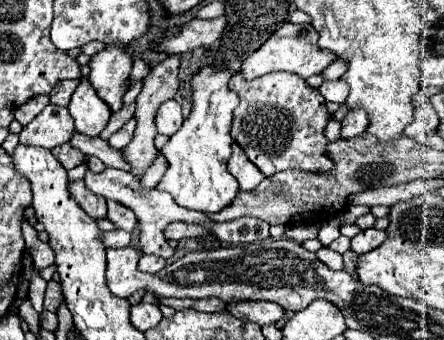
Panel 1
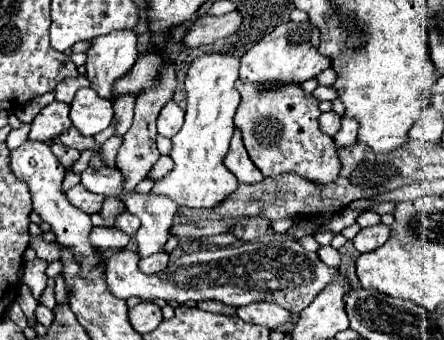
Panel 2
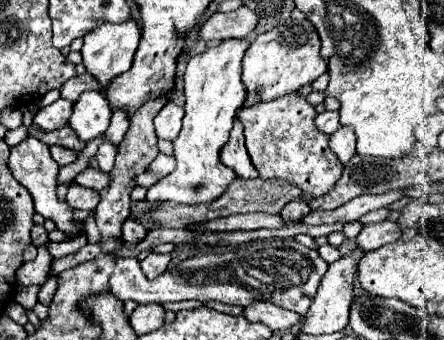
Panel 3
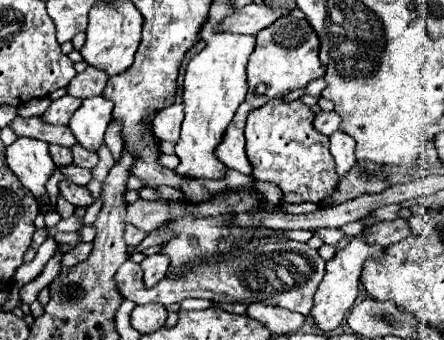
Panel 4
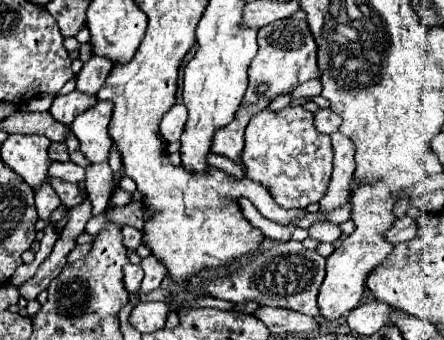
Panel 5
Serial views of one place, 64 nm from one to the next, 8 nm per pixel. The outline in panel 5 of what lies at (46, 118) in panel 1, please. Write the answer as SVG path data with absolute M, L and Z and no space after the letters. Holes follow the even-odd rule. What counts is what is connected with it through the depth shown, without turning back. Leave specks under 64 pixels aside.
M74 90L66 96L58 94L50 106L50 114L62 122L62 124L72 124L72 120L80 114L80 112L86 112L88 108L92 108L94 104L98 102L96 96L92 94L86 94L86 92L80 92L80 90Z

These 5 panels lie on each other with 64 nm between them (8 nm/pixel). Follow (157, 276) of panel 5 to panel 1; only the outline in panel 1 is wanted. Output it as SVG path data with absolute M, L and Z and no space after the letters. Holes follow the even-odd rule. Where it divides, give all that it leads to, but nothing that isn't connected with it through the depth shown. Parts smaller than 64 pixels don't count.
M142 256L138 262L140 272L150 272L150 274L160 272L164 266L166 266L166 260L160 256Z

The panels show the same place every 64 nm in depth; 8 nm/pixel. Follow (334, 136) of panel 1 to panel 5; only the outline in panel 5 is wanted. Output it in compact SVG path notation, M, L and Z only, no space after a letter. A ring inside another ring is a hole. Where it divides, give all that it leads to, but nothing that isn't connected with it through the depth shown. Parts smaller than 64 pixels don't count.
M318 108L314 112L314 126L316 126L318 132L334 134L340 126L340 116L334 114L330 108Z

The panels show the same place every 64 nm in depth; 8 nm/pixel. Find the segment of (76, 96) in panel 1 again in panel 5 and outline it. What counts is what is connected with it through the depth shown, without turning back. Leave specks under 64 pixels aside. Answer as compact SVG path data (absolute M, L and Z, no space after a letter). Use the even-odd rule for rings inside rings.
M98 100L88 112L76 116L72 122L72 130L80 140L80 150L88 162L100 164L106 162L112 150L112 138L108 132L112 116L112 104Z

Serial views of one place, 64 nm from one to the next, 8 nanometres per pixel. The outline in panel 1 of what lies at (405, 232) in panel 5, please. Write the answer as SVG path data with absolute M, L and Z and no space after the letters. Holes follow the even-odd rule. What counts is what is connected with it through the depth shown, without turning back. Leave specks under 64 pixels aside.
M368 228L368 230L362 230L360 234L356 234L356 236L352 238L352 250L354 250L356 254L366 254L366 252L378 248L384 240L386 240L386 232L384 232L384 230Z

